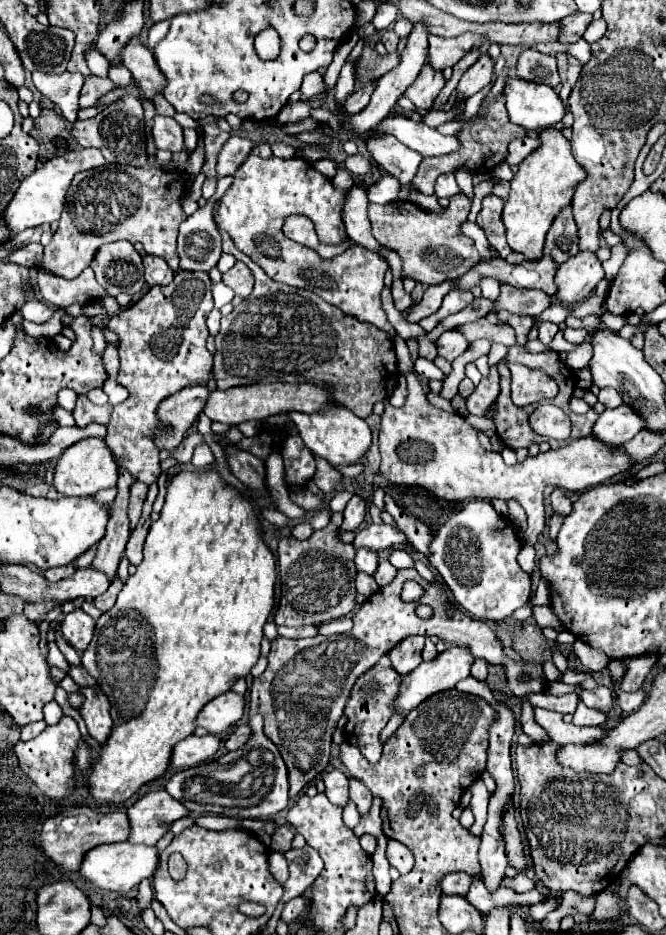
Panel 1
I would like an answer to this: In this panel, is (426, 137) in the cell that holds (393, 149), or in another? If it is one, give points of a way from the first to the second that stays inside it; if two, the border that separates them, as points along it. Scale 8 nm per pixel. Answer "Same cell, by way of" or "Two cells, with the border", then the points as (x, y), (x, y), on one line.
Two cells, with the border (369, 135), (384, 133), (395, 136), (402, 144), (405, 144), (410, 150), (415, 150), (423, 158)

